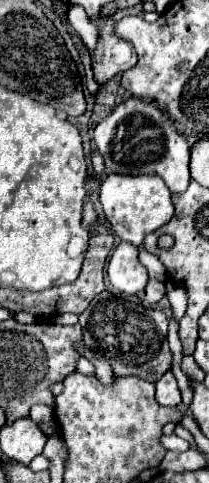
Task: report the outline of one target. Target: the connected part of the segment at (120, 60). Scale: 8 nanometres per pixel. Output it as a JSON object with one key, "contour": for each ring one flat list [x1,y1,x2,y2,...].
{"contour":[[90,18,90,22,98,28,98,44,94,50,90,50,90,60,94,76,102,88,114,74,124,72,136,64,136,52,128,40,122,40,114,34,116,22,112,18]]}

